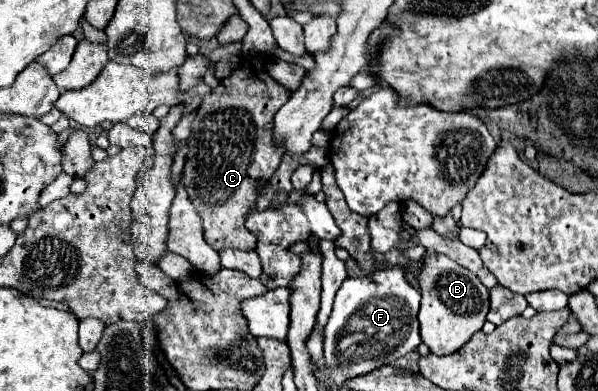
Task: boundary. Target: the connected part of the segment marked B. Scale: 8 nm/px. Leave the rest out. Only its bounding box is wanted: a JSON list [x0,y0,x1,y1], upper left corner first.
[418,254,488,356]

